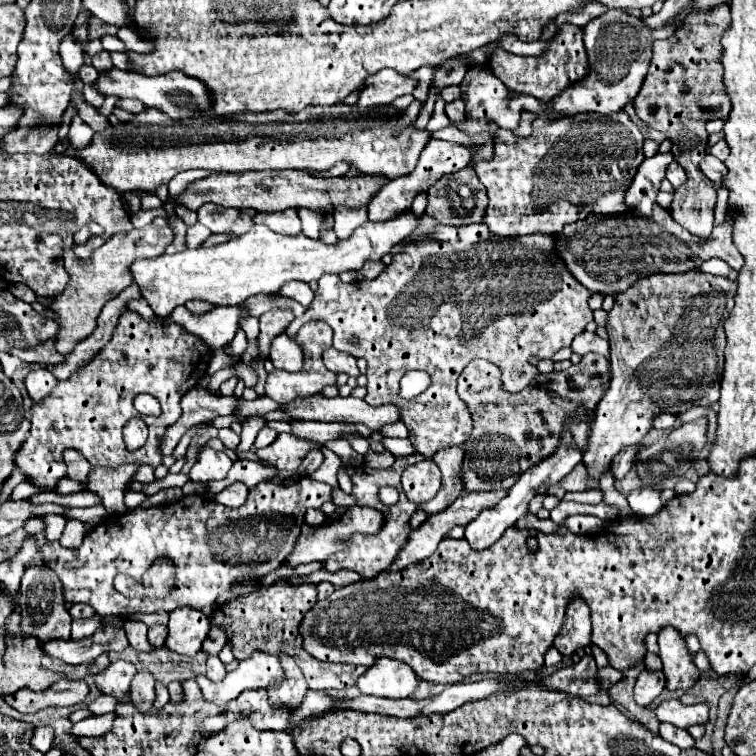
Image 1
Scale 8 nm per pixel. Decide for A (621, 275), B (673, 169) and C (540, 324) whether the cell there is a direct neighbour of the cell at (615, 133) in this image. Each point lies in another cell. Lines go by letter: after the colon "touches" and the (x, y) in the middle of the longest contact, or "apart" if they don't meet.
A: touches (627, 189)
B: apart
C: touches (512, 236)

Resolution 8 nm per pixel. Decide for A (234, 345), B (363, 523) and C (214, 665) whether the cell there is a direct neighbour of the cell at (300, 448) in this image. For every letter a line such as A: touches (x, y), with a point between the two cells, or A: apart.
A: apart
B: apart
C: apart

